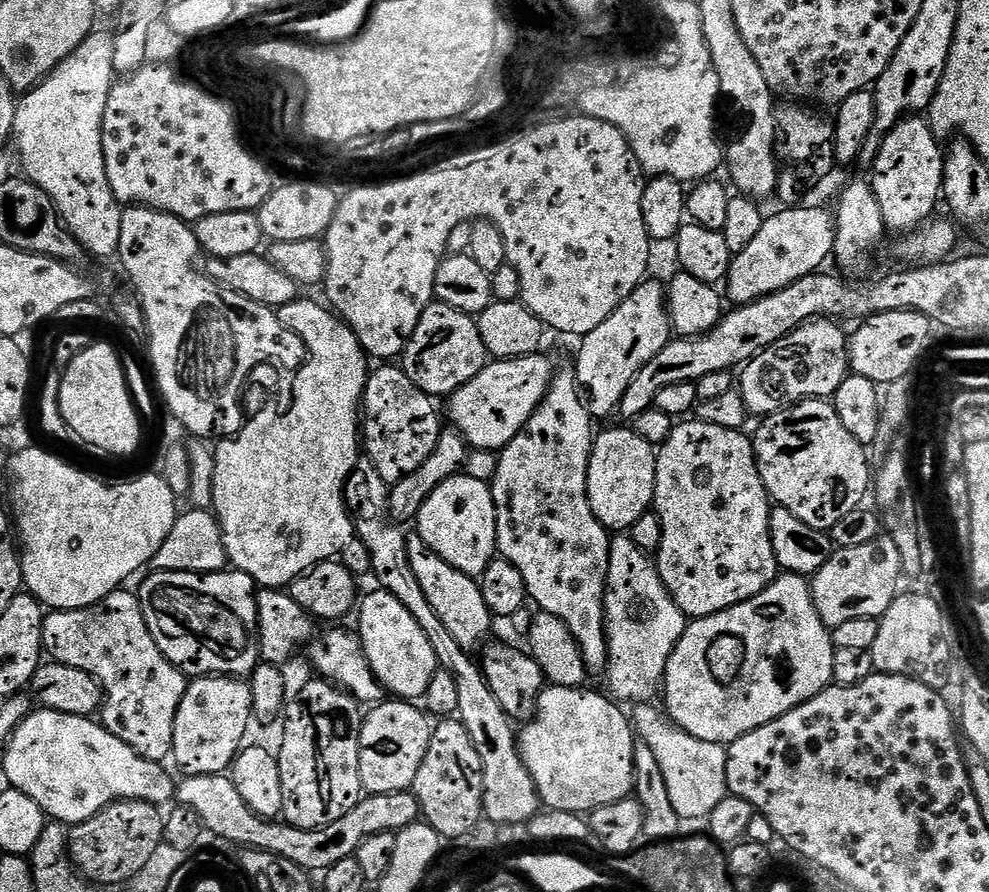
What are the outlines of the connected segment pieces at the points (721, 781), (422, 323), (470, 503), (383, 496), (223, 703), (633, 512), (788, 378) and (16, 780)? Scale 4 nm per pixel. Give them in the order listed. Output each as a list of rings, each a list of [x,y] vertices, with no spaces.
[[[639,701],[631,707],[630,722],[637,739],[653,751],[654,758],[661,767],[662,778],[666,781],[670,804],[681,821],[707,819],[714,807],[729,793],[726,782],[727,747],[687,734],[656,706],[647,701]]]
[[[439,302],[426,306],[402,353],[402,367],[406,378],[410,378],[410,382],[414,382],[418,390],[433,398],[451,396],[459,388],[466,386],[466,382],[470,382],[470,378],[478,375],[489,363],[490,357],[482,342],[482,334],[478,334],[475,319],[454,310],[454,306]]]
[[[457,474],[442,482],[442,486],[426,498],[414,527],[438,558],[450,562],[454,570],[462,570],[467,576],[479,578],[497,555],[496,511],[490,484],[467,474]]]
[[[361,458],[356,461],[356,468],[348,476],[348,481],[344,483],[344,504],[348,507],[348,513],[352,516],[352,526],[358,540],[364,543],[364,548],[368,551],[368,560],[372,563],[372,572],[376,575],[376,580],[383,591],[394,594],[394,598],[398,598],[398,602],[402,602],[402,606],[406,606],[406,610],[410,610],[410,615],[414,617],[414,622],[418,622],[418,626],[422,626],[422,634],[426,634],[426,639],[430,641],[430,646],[434,646],[434,654],[436,655],[437,665],[443,671],[449,672],[454,678],[454,683],[458,686],[458,719],[466,726],[466,730],[470,734],[470,738],[474,742],[474,750],[478,750],[478,758],[482,758],[482,790],[484,791],[484,816],[491,819],[499,826],[506,824],[527,825],[528,821],[541,811],[542,805],[540,795],[534,786],[534,778],[530,778],[530,770],[526,770],[526,766],[520,757],[520,746],[518,743],[518,732],[514,727],[512,717],[506,714],[506,710],[502,710],[502,702],[498,702],[498,698],[494,698],[494,690],[490,690],[490,686],[484,677],[484,669],[480,667],[475,659],[471,660],[469,649],[466,649],[458,643],[454,638],[454,634],[450,634],[450,630],[446,630],[442,618],[438,618],[434,606],[430,606],[430,602],[426,599],[426,593],[422,591],[422,586],[418,582],[418,577],[414,574],[413,567],[410,566],[410,554],[408,553],[409,533],[403,532],[401,525],[393,520],[390,515],[390,498],[388,497],[390,485],[382,478],[382,474],[378,474],[378,470],[374,470],[374,462],[370,462],[367,458]]]
[[[197,676],[189,683],[186,694],[178,706],[178,714],[174,718],[171,759],[176,760],[184,776],[219,776],[227,773],[241,748],[245,747],[248,723],[253,723],[253,720],[252,685],[247,679],[235,676]]]
[[[631,427],[612,428],[595,437],[588,463],[590,510],[602,526],[620,534],[630,530],[638,518],[652,508],[657,449],[633,432]]]
[[[827,318],[811,321],[795,328],[789,336],[782,338],[764,352],[759,352],[754,359],[743,365],[738,376],[738,390],[744,399],[744,405],[748,407],[749,413],[753,417],[767,418],[775,412],[780,412],[783,408],[790,408],[794,404],[799,404],[801,400],[823,400],[835,397],[838,386],[850,375],[850,365],[848,363],[848,341],[849,337],[844,336],[844,332],[839,323]]]
[[[49,708],[29,712],[28,717],[12,732],[3,752],[7,783],[22,790],[22,794],[30,794],[30,798],[42,806],[45,817],[65,826],[81,824],[94,818],[115,800],[145,800],[157,806],[171,805],[178,787],[177,781],[172,781],[171,774],[164,769],[165,765],[161,761],[142,758],[142,754],[130,750],[122,738],[114,738],[114,734],[110,734],[103,723],[87,716],[62,714]]]

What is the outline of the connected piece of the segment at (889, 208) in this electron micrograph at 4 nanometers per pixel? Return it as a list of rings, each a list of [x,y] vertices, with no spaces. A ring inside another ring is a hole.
[[[920,114],[904,117],[884,135],[876,160],[870,166],[870,183],[882,210],[884,227],[889,233],[912,234],[933,219],[932,211],[936,203],[941,203],[944,190],[946,152],[940,144],[927,119]]]

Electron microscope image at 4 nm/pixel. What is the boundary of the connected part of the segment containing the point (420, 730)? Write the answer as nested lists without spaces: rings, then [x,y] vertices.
[[[388,698],[377,703],[369,716],[367,713],[363,717],[360,725],[360,787],[365,793],[377,796],[411,789],[418,766],[422,766],[422,758],[426,758],[434,727],[433,721],[416,707],[412,702]]]

